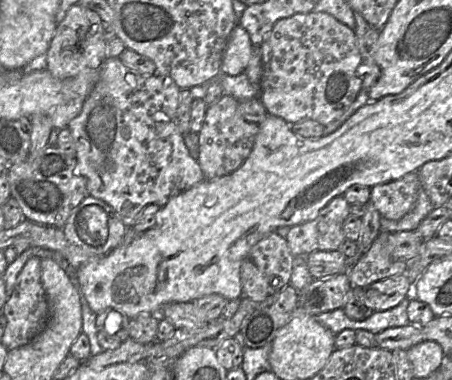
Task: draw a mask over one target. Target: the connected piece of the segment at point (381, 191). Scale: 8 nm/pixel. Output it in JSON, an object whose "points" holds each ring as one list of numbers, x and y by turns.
{"points":[[410,172,391,182,371,188,370,201,381,217,399,220,416,204,421,183,417,172]]}

